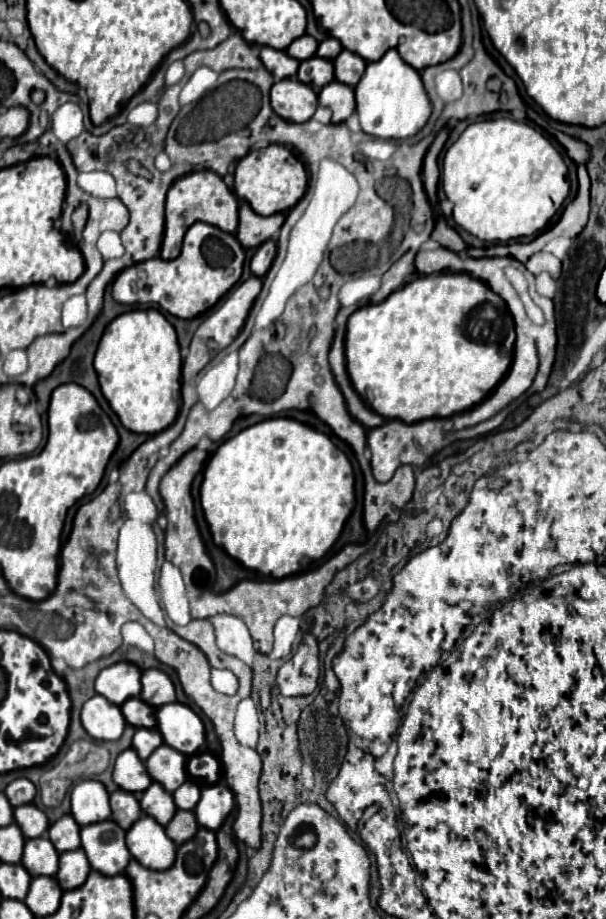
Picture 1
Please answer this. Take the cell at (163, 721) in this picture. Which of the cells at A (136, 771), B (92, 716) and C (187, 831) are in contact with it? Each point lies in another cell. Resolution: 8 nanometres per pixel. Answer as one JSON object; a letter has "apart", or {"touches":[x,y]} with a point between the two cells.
{"A":"apart","B":"apart","C":"apart"}

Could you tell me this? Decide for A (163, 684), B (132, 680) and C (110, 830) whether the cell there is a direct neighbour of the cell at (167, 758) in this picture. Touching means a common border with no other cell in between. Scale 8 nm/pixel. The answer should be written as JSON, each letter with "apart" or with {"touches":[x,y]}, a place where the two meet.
{"A":"apart","B":"apart","C":"apart"}

